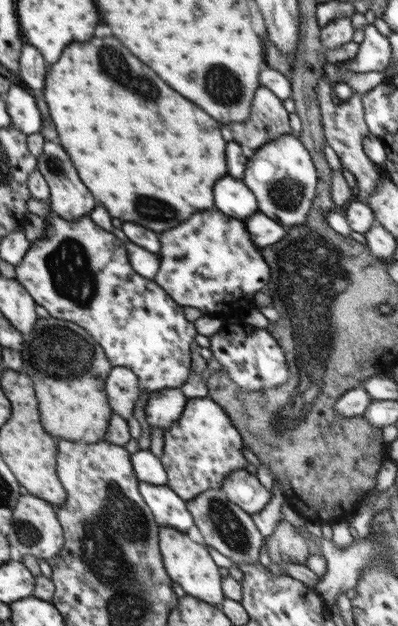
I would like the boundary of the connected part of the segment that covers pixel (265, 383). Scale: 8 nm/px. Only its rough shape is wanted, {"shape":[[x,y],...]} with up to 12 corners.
{"shape":[[240,323],[208,334],[222,370],[247,390],[290,376],[268,330]]}

